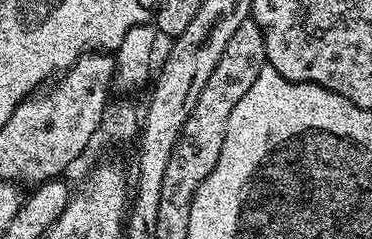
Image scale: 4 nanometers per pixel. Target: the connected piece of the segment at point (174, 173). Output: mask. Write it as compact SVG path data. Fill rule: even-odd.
M254 24L237 28L229 44L225 44L225 52L221 52L221 60L217 60L213 76L205 80L205 88L201 88L201 96L197 96L197 104L193 112L189 112L189 120L185 120L185 128L173 148L173 156L169 156L169 164L161 180L161 194L167 194L167 202L179 202L179 198L197 193L209 172L213 172L221 156L221 144L225 140L229 116L237 100L241 100L241 96L253 88L253 80L257 80L266 65L267 53L263 47L262 30Z

